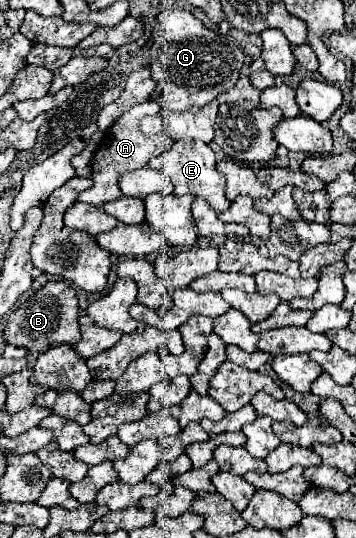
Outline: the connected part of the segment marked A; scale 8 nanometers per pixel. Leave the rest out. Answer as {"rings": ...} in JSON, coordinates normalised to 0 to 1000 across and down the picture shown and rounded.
{"rings":[[[413,186],[413,190],[396,190],[396,193],[379,193],[368,197],[317,234],[312,242],[301,242],[301,249],[289,253],[289,264],[278,268],[278,279],[267,283],[267,294],[261,294],[261,349],[239,353],[222,361],[222,375],[244,375],[244,379],[261,379],[261,383],[289,383],[295,375],[312,375],[312,372],[329,372],[340,364],[340,357],[329,353],[329,335],[340,331],[340,323],[362,320],[362,316],[385,316],[385,312],[402,312],[413,309],[413,301],[475,279],[486,260],[469,253],[469,249],[441,249],[441,253],[407,253],[396,245],[396,230],[390,223],[402,216],[438,216],[447,214],[452,199],[435,186]]]}

